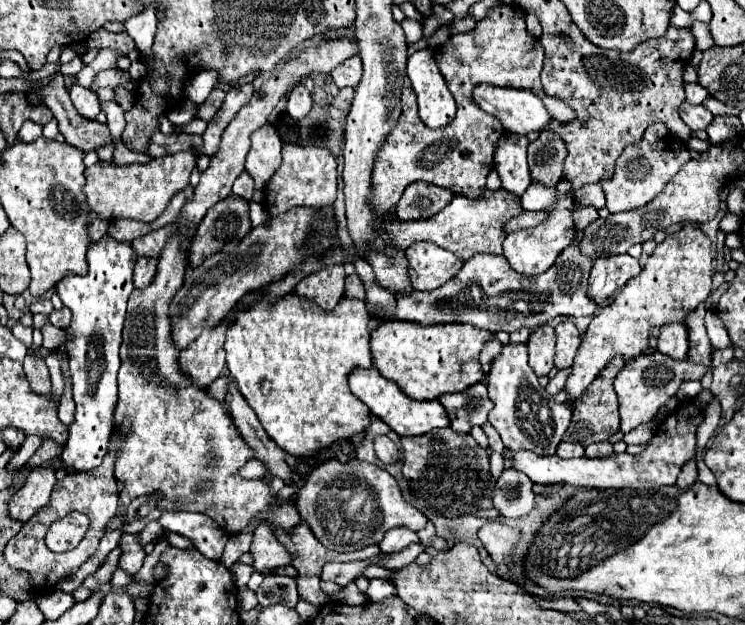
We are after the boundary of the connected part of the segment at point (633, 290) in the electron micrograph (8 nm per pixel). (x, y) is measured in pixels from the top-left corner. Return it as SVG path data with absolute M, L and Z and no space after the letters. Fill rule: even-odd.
M683 225L681 231L659 243L655 253L647 259L643 271L627 281L621 293L615 295L613 303L605 305L601 313L591 319L575 355L571 375L565 383L565 391L569 395L567 405L573 405L573 401L591 385L611 357L623 355L625 359L635 359L649 349L651 331L655 327L683 323L685 317L709 297L711 275L711 241L703 235L699 225Z

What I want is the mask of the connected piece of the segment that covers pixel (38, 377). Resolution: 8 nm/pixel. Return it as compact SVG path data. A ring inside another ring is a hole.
M27 357L23 361L23 369L25 369L25 375L31 383L31 389L39 395L49 397L51 395L51 379L49 379L47 365L43 361L33 361L31 357Z

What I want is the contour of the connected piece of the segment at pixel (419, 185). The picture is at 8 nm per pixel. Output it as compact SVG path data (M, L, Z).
M417 181L411 183L401 201L397 203L397 217L403 221L413 221L413 219L429 219L435 213L439 213L443 207L447 207L453 199L453 193L449 189Z

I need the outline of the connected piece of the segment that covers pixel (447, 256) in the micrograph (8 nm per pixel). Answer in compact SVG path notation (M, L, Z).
M415 243L407 249L409 277L417 291L433 291L455 277L463 261L435 243Z

